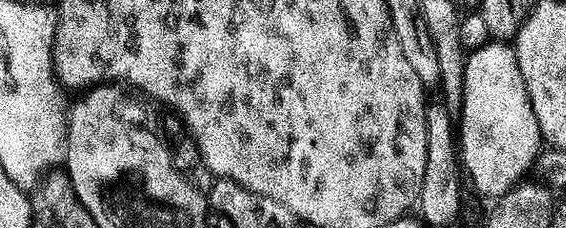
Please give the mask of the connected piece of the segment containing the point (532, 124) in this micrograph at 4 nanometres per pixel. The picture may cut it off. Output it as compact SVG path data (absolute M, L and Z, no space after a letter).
M500 41L485 43L471 52L465 63L463 113L456 127L460 163L475 189L497 201L527 178L526 171L528 175L533 168L544 140L513 46Z

